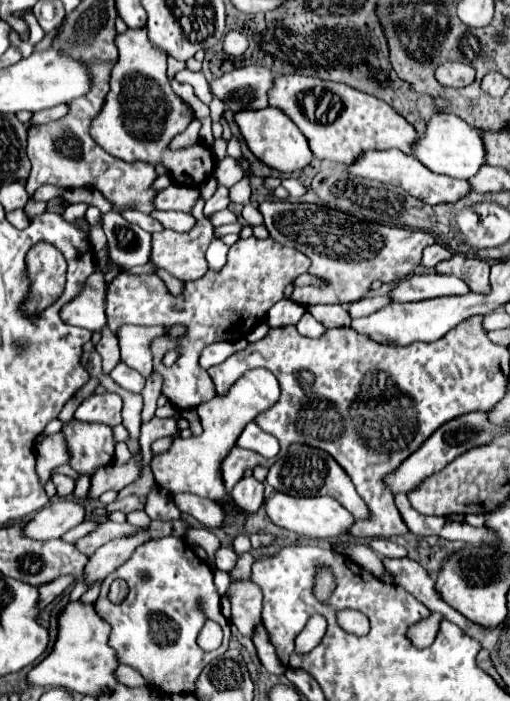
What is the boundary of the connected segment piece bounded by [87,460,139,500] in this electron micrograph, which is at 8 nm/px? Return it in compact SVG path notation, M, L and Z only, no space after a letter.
M131 460L129 464L125 466L107 466L107 468L101 468L99 472L95 472L95 476L91 478L91 486L89 486L89 492L87 492L87 500L97 500L103 492L107 490L115 490L119 492L121 488L129 486L139 474L139 466L135 464L135 460Z

